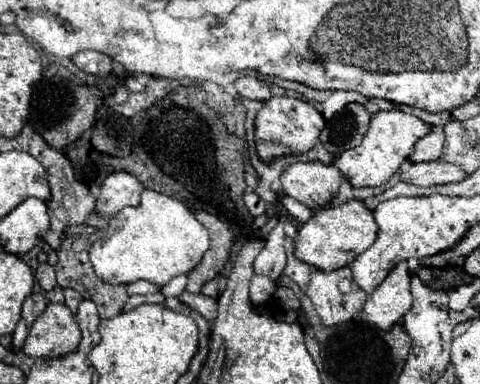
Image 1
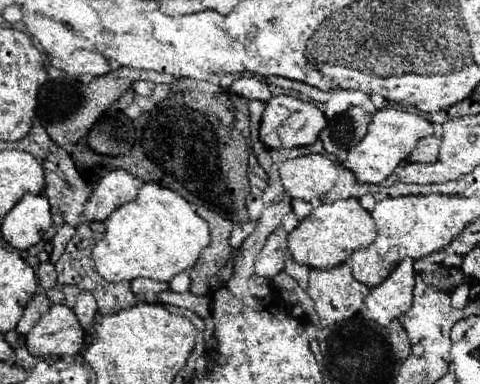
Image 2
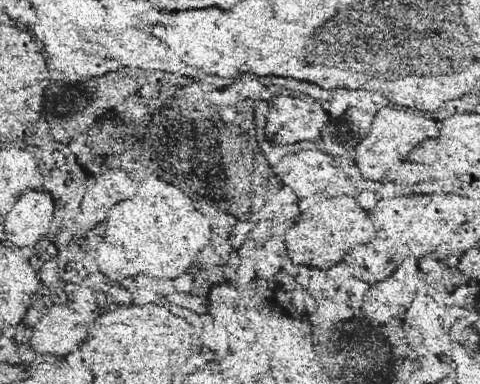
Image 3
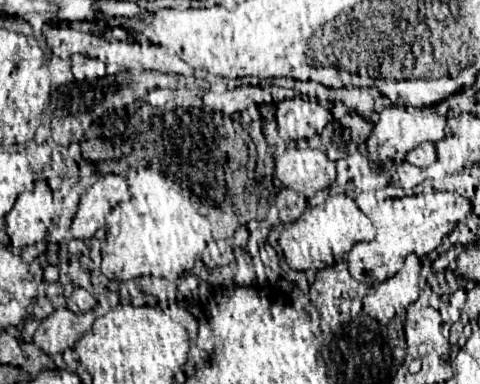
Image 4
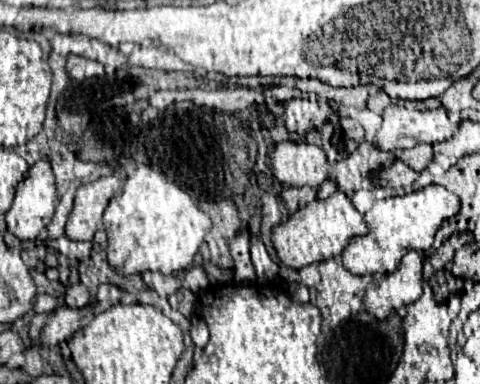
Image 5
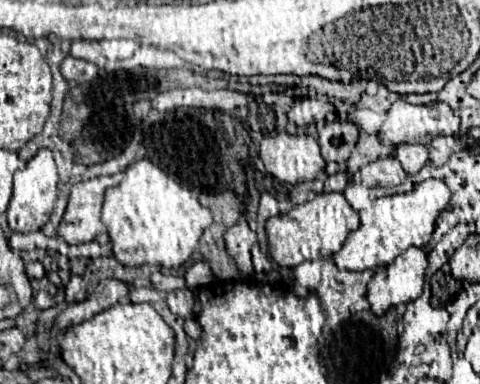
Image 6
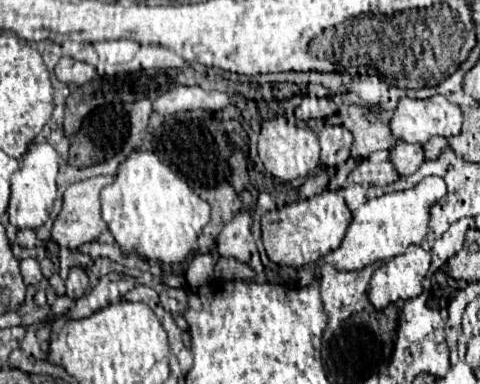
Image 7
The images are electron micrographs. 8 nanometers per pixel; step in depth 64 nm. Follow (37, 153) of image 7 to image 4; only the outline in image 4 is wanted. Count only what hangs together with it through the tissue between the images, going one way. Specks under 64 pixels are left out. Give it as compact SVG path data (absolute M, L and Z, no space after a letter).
M38 182L32 192L18 194L12 210L6 214L6 232L12 246L24 248L46 238L54 218L52 192L44 182Z

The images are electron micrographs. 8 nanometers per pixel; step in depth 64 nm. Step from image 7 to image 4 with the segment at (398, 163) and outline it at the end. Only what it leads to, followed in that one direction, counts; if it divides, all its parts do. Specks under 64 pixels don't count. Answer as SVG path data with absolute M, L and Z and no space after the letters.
M424 142L416 148L412 148L408 154L406 154L406 160L414 166L428 166L436 160L436 148L432 142Z

